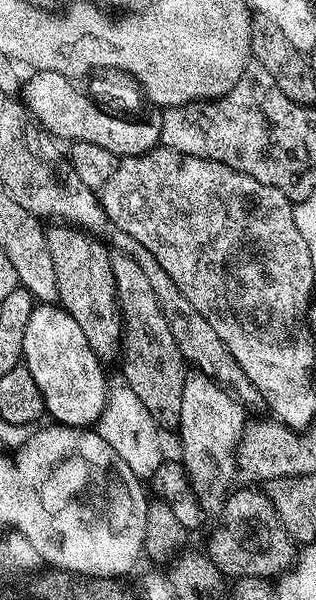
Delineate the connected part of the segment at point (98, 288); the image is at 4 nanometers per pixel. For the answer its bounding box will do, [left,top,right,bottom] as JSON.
[46,224,120,359]

